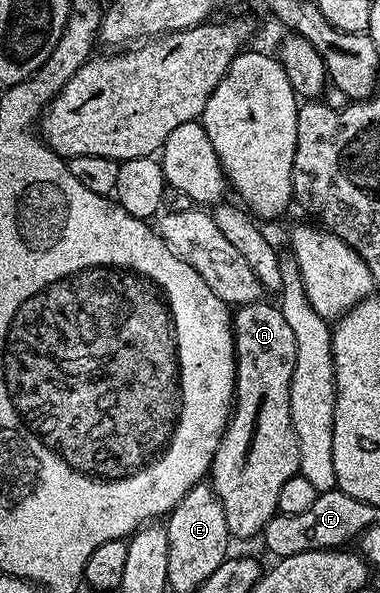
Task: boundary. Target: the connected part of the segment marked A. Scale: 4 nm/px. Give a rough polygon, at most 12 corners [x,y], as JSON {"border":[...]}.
{"border":[[267,300],[233,311],[234,401],[209,481],[235,539],[298,473],[296,336]]}

